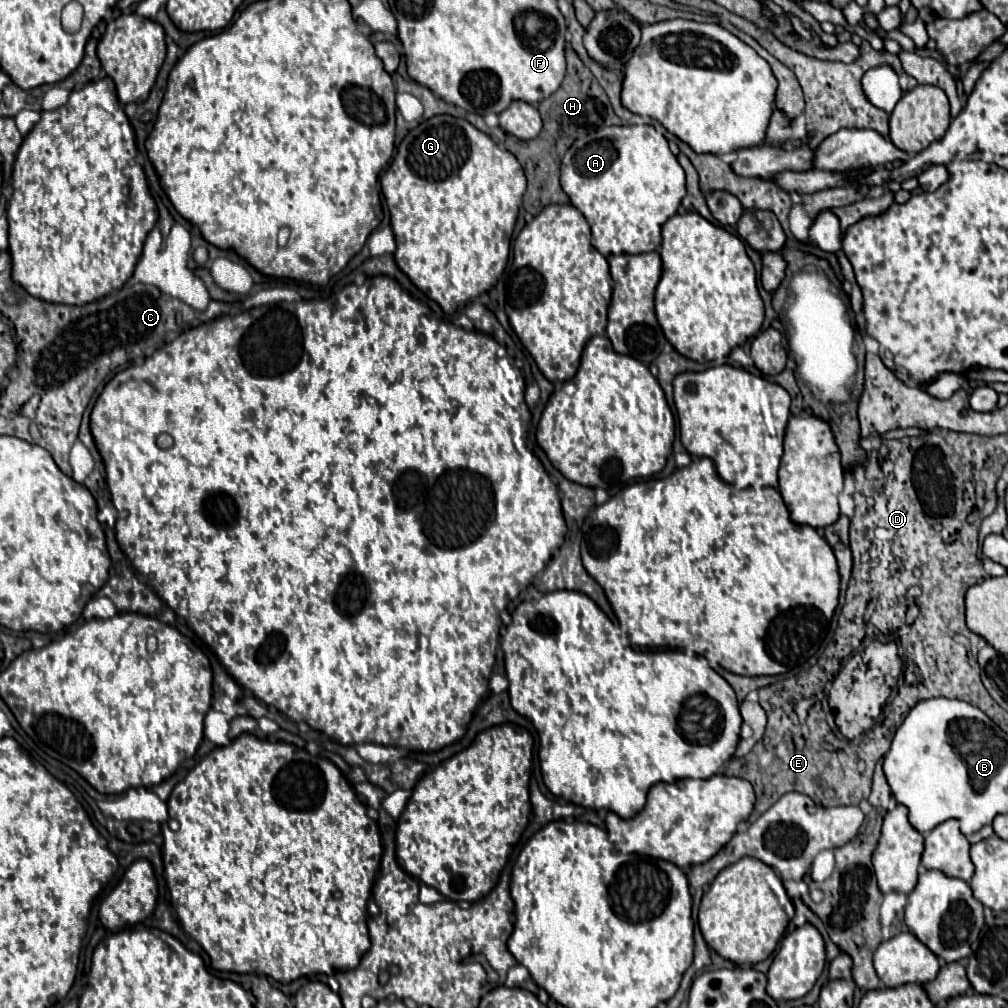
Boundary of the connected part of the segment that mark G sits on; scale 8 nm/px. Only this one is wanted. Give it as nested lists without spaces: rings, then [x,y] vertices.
[[[436,115],[428,121],[422,121],[418,127],[414,127],[404,139],[402,143],[398,145],[398,153],[396,157],[392,159],[390,167],[384,171],[384,175],[380,177],[380,185],[382,185],[382,193],[384,193],[384,199],[386,199],[386,205],[388,205],[388,211],[390,211],[390,223],[392,223],[392,231],[394,231],[394,237],[396,237],[396,253],[394,253],[394,259],[398,263],[398,267],[410,277],[410,281],[420,289],[424,291],[432,301],[436,301],[442,311],[446,315],[452,315],[456,309],[460,309],[462,305],[466,305],[468,301],[476,299],[480,293],[486,293],[490,291],[496,281],[498,281],[500,275],[504,273],[506,269],[506,263],[508,263],[508,255],[510,255],[510,239],[512,239],[512,231],[514,231],[514,223],[516,223],[516,217],[518,217],[518,209],[520,209],[520,201],[522,201],[522,195],[524,195],[524,189],[526,189],[526,177],[524,177],[524,171],[520,167],[520,163],[516,161],[516,157],[512,153],[508,153],[506,149],[500,149],[486,133],[478,131],[474,125],[470,125],[468,121],[464,119],[456,119],[456,117],[450,117],[450,115]]]

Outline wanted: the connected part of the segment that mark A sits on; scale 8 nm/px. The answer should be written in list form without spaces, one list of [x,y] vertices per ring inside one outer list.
[[[652,125],[602,127],[594,133],[578,137],[562,157],[560,183],[570,203],[586,217],[592,229],[592,245],[604,255],[648,253],[662,243],[662,225],[676,213],[686,195],[686,177],[678,159],[672,155],[668,141]]]

